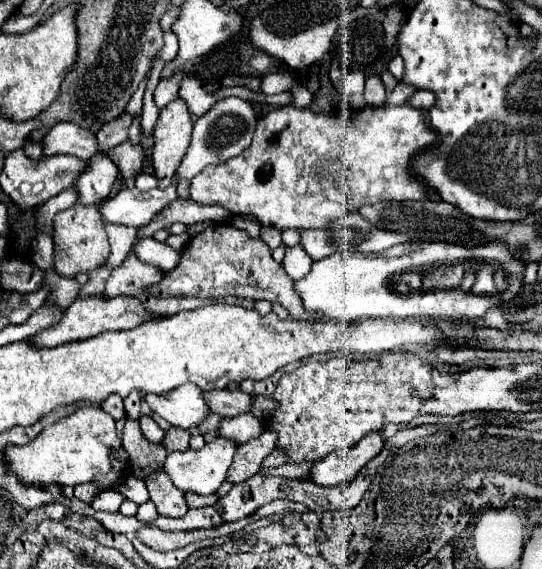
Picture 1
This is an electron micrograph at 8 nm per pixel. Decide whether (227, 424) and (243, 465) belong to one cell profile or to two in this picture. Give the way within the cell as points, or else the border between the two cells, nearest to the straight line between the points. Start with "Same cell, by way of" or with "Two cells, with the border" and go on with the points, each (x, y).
Two cells, with the border (239, 444), (248, 443), (250, 439), (260, 436), (265, 431), (265, 428)

